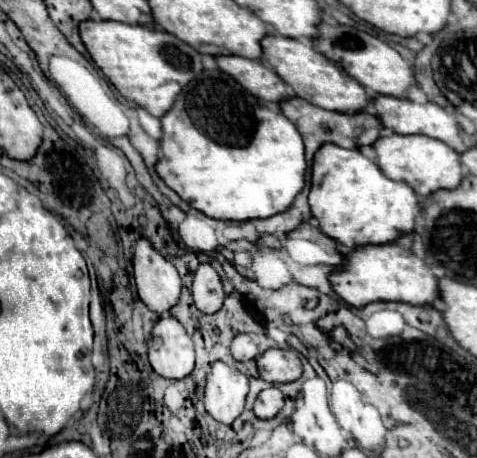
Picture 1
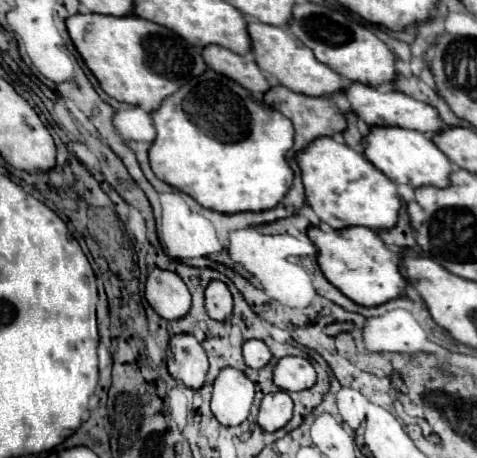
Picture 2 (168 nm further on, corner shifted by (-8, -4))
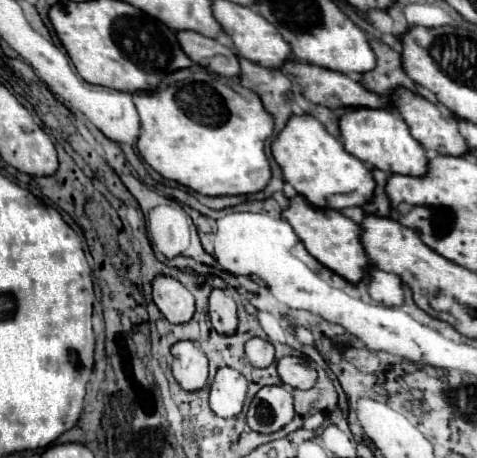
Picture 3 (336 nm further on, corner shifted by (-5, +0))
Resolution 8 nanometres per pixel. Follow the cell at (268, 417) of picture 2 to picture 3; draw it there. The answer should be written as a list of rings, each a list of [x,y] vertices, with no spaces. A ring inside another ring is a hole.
[[[287,385],[263,387],[253,397],[247,411],[247,423],[257,433],[279,431],[293,419],[293,397]]]

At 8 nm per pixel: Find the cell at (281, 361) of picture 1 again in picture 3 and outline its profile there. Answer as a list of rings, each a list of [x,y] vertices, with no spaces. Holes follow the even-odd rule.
[[[283,357],[277,363],[277,373],[281,381],[293,389],[311,389],[317,381],[317,371],[305,357]]]

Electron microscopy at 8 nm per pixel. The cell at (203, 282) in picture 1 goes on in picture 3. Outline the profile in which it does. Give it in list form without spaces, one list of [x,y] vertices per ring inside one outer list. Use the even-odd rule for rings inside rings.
[[[213,289],[209,297],[209,315],[217,333],[231,335],[237,329],[237,305],[223,289]]]

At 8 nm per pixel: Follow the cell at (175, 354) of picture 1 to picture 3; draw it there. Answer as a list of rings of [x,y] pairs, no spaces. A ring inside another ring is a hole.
[[[177,341],[171,347],[173,375],[185,391],[197,391],[207,383],[207,357],[193,341]]]

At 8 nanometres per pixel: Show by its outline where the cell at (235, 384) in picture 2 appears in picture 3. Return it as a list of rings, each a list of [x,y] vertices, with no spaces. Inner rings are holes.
[[[221,367],[217,371],[213,383],[211,383],[211,409],[219,417],[235,417],[243,409],[243,401],[247,395],[247,379],[231,369],[231,367]]]

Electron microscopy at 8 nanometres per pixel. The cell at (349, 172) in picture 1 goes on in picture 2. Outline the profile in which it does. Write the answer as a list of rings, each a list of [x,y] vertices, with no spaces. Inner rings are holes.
[[[320,137],[294,153],[300,167],[306,203],[314,209],[322,223],[332,229],[364,225],[370,229],[390,229],[396,225],[400,211],[400,195],[392,181],[378,171],[368,159],[334,137]]]

